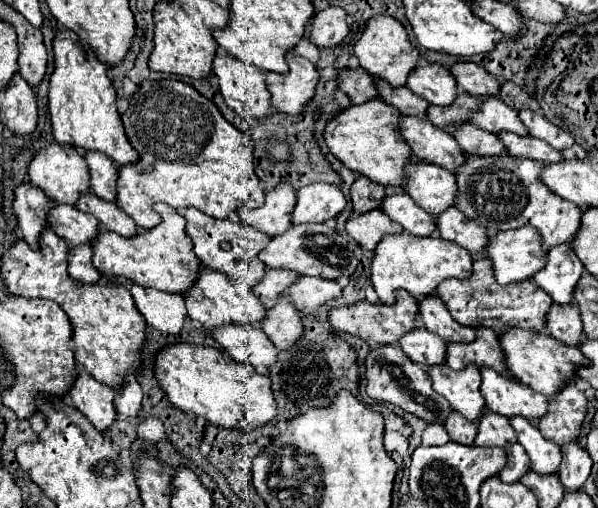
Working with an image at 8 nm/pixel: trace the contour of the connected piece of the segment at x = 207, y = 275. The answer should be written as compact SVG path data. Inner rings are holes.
M207 267L201 269L201 275L199 275L197 283L193 285L193 289L187 291L185 303L187 303L189 317L193 321L197 321L201 325L201 329L205 329L205 331L207 329L221 327L221 325L231 325L231 323L237 323L237 325L253 325L255 327L267 315L267 309L261 307L261 301L257 297L255 297L255 309L247 309L245 307L245 301L235 291L235 287L231 285L231 281L225 275L219 275L217 271L211 271Z

